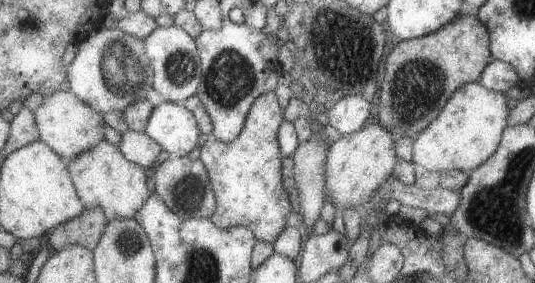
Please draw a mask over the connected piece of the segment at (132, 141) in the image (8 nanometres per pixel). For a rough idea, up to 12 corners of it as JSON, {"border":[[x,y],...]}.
{"border":[[127,130],[118,148],[147,169],[162,148],[148,134]]}

